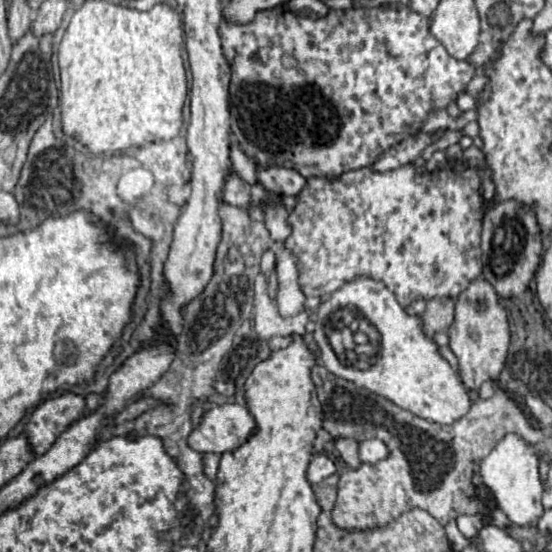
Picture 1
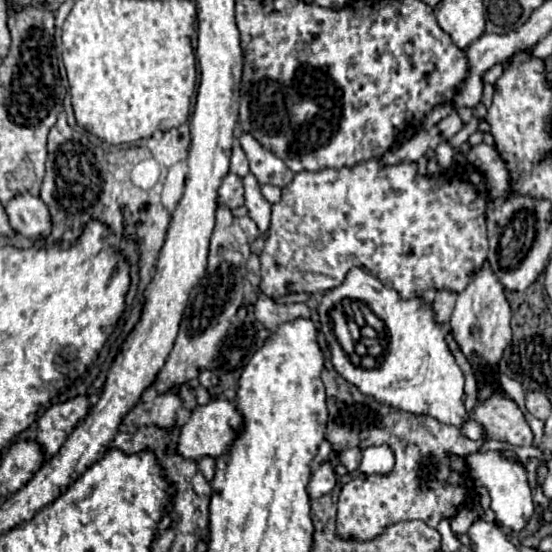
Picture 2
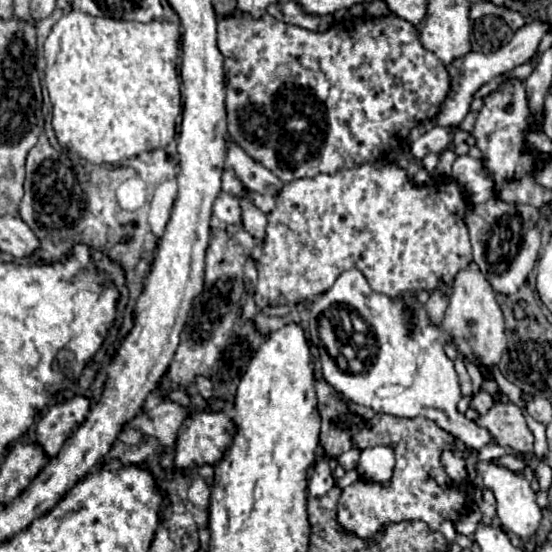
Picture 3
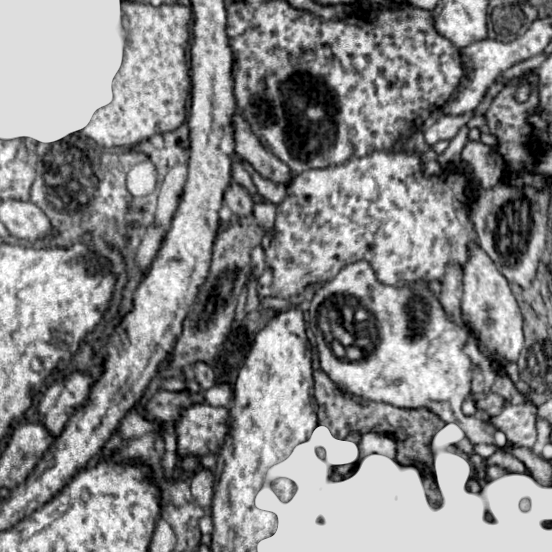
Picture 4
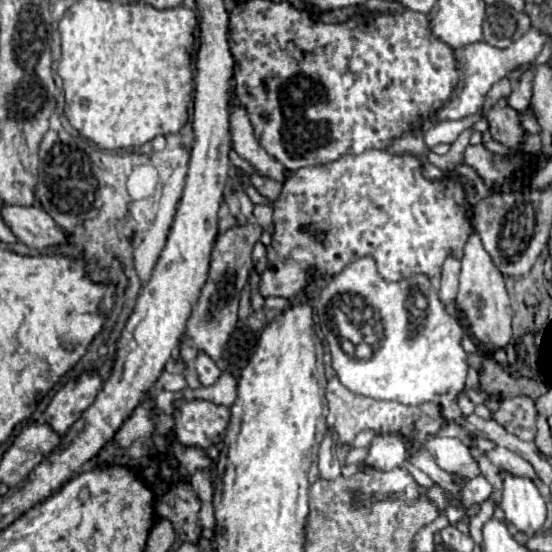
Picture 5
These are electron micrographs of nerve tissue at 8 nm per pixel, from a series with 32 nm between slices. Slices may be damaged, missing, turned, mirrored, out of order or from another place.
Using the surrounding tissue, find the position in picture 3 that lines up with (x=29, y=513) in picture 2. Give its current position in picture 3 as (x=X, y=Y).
(x=25, y=522)

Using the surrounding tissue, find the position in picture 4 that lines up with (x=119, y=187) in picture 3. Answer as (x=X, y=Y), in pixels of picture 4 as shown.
(x=129, y=171)

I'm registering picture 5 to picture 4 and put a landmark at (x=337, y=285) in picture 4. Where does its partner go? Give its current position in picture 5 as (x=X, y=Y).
(x=342, y=284)

